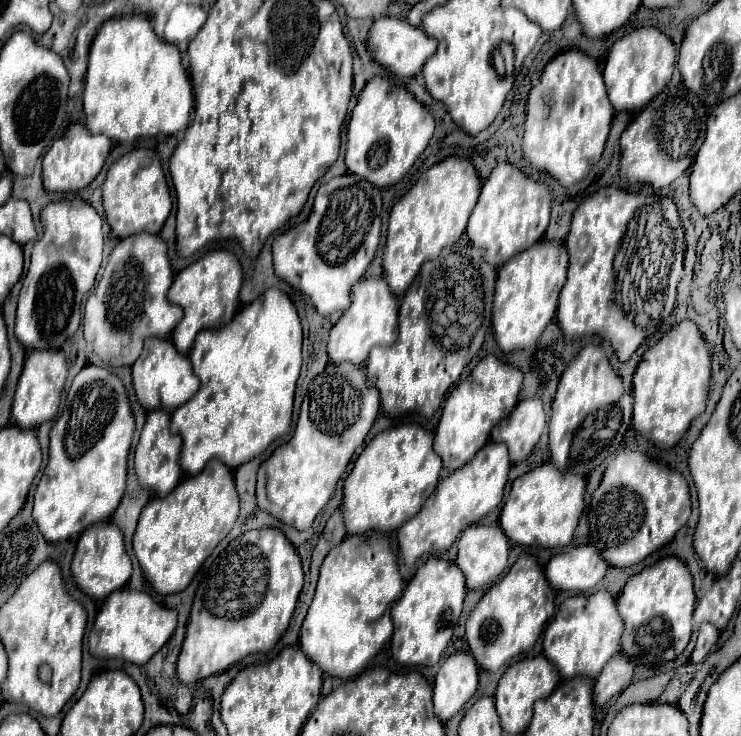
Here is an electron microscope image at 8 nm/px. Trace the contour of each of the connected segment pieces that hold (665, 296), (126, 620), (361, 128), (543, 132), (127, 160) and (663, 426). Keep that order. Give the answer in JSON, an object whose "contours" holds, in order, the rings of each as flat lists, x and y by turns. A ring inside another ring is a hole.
{"contours":[[[616,186,600,188,576,208,564,246,570,254,568,280,562,286,558,302,558,324,562,328,564,340,576,340,580,336,596,334,608,340,616,356,626,362,636,352,636,348,656,332,660,322,670,316,676,302,676,284,682,276,682,260,686,250,682,220,678,216,676,204,666,196,628,194]],[[122,588,112,592,100,608,94,628,88,636,88,646,96,658,122,658,144,666,172,636,176,628,176,610,160,606,150,594]],[[376,76,362,90,362,94,358,98,358,104,352,112,350,124,348,124,348,146,346,146,348,172,366,178,368,182,376,184,378,188,394,186,398,180,402,180,402,176,412,168,416,158,424,152,432,134,434,134,432,114,422,104,418,104,418,100,406,88,390,84,386,78]],[[580,50,562,52,546,64,540,86,528,96,522,156,534,168,558,178,562,186,572,186,584,180,590,168,600,160,612,116,614,108,606,96,598,64]],[[138,148,118,158,106,174,106,182,102,186,102,204,106,220,118,238,138,232,158,234,172,210,172,198,156,152]],[[682,320,648,348,634,372,632,422,640,436,658,448,672,448,690,422,706,408,710,386,710,350,692,320]]]}

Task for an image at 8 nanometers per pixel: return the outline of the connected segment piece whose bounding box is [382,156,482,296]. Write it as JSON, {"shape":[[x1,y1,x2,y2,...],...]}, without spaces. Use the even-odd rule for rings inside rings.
{"shape":[[450,156,428,168,420,180,394,204,382,256,384,278,394,296,402,296,406,292,426,260,438,258,446,246,460,240,466,230,468,216,478,202,480,188,482,184,474,166,464,158]]}

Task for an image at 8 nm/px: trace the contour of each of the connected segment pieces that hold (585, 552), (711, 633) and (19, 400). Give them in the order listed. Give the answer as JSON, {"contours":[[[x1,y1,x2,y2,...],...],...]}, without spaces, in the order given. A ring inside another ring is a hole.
{"contours":[[[576,546,564,550,546,564,546,580,554,590,588,592,606,574,608,564,592,546]],[[702,624,702,626,700,626,698,642,696,642,696,648,692,650,692,656,690,656,690,662,692,662,692,664,704,660,704,656,706,656,706,654,710,652,710,648,716,644,718,634,720,634,720,632,718,632,712,624]],[[32,350,26,358,12,402,14,424,20,428,38,428,42,422,52,420,58,414,66,374,68,374,68,364,62,350]]]}

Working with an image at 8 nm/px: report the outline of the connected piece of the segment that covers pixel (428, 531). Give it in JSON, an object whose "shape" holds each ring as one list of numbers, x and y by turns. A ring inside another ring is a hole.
{"shape":[[488,442,466,466,452,472,450,476,438,482,438,488,430,500,426,500,424,508,408,520,402,528,398,528,398,544,404,558,404,564,410,568,422,556,438,550,448,550,454,540,460,536,464,526,478,522,488,512,492,512,504,496,504,488,508,482,510,458,506,452,506,444]]}

